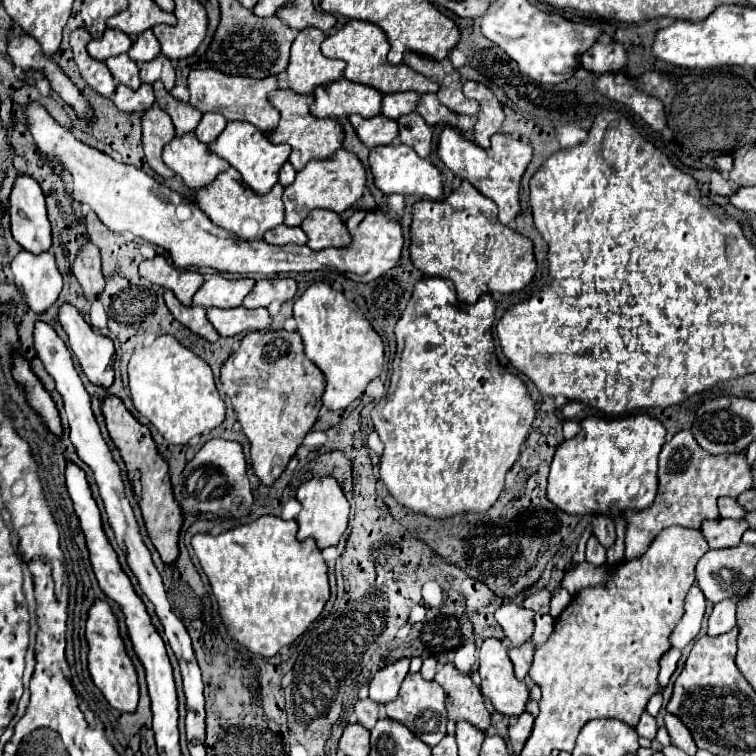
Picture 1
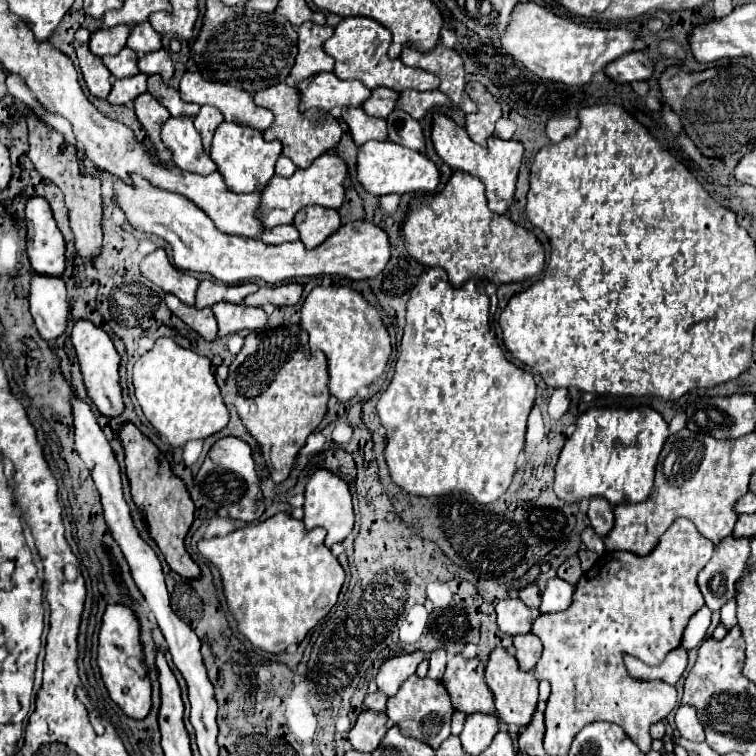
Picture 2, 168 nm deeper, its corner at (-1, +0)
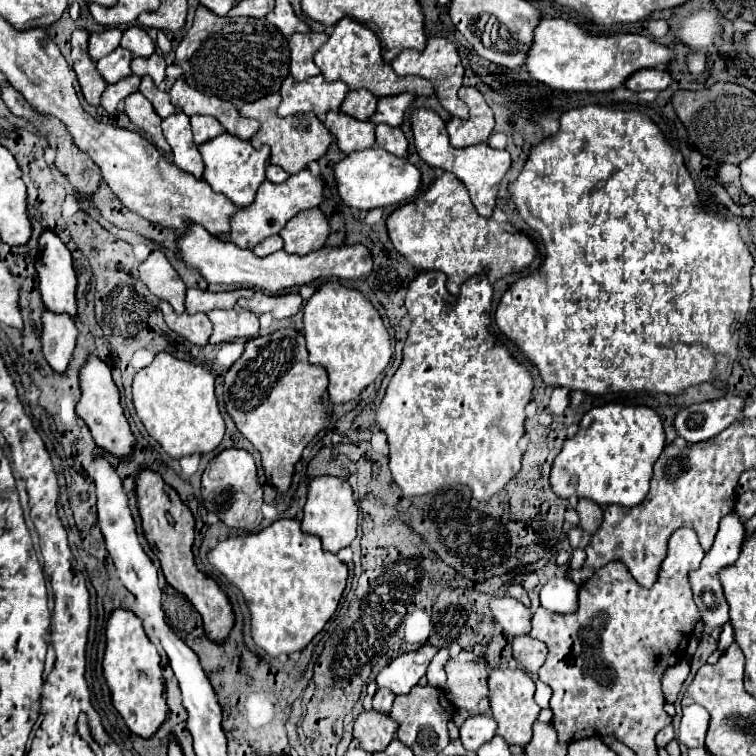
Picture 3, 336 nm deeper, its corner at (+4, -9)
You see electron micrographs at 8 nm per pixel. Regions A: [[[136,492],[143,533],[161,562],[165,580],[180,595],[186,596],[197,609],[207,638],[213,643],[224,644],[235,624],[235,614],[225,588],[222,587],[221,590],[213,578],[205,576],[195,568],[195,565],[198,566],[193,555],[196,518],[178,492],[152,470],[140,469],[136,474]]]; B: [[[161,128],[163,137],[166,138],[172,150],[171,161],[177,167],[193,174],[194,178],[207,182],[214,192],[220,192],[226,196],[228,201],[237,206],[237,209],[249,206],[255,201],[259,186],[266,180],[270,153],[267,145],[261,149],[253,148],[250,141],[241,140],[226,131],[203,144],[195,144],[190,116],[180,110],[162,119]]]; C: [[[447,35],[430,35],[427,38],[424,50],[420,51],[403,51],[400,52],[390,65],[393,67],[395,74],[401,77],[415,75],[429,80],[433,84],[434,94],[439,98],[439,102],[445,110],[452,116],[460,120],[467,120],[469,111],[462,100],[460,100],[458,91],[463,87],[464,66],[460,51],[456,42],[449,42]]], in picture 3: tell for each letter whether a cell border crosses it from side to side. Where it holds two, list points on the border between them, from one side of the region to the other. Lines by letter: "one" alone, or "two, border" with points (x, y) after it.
A: one
B: two, border (198, 145), (197, 149), (203, 162), (202, 178)
C: one

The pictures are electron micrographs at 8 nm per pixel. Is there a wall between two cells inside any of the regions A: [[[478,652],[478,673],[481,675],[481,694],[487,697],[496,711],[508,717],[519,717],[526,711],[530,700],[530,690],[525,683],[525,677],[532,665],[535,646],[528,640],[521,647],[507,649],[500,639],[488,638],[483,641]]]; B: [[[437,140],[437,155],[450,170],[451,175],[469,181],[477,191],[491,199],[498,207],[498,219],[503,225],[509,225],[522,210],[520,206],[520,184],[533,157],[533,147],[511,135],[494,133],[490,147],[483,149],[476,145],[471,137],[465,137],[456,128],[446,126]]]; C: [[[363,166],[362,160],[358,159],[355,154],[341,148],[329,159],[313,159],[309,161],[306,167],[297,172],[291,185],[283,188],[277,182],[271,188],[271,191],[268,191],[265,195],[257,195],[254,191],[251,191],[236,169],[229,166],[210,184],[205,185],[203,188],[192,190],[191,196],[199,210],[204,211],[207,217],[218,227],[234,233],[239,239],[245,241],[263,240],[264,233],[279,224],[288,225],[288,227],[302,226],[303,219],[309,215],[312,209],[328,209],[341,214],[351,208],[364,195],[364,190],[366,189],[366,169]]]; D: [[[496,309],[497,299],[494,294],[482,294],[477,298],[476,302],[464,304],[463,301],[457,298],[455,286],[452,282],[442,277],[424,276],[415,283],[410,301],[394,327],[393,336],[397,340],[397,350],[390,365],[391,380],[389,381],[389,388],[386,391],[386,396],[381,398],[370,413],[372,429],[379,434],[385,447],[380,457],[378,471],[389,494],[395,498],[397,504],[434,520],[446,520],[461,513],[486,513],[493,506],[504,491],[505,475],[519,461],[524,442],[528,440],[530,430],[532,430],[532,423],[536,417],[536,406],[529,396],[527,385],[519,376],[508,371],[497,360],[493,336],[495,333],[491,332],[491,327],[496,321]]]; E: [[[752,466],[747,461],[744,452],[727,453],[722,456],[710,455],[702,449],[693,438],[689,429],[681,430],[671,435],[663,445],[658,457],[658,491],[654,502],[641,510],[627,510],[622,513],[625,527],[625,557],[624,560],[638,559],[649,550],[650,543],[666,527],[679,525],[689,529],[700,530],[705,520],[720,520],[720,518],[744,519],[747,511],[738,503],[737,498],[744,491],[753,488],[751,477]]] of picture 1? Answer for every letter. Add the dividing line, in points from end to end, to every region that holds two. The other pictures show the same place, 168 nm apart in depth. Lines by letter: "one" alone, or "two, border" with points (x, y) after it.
A: two, border (509, 649), (508, 656), (513, 666), (513, 673), (523, 680)
B: one
C: two, border (284, 188), (281, 196), (284, 223)
D: one
E: two, border (735, 498), (724, 495), (717, 501), (720, 517)

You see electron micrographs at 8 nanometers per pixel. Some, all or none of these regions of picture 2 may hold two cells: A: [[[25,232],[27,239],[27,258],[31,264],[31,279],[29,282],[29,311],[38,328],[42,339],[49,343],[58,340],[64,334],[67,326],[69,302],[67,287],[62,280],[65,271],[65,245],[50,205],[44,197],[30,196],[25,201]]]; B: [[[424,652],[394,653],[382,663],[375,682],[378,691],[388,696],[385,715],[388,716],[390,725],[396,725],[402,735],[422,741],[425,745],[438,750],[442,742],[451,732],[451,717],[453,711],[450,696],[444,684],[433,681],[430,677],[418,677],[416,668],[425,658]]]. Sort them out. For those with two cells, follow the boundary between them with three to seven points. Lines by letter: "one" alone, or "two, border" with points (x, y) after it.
A: two, border (31, 270), (46, 274), (60, 276)
B: two, border (414, 674), (396, 692), (388, 697)

